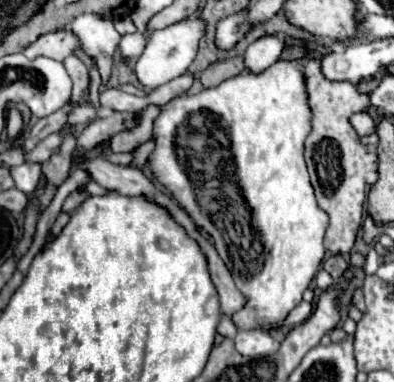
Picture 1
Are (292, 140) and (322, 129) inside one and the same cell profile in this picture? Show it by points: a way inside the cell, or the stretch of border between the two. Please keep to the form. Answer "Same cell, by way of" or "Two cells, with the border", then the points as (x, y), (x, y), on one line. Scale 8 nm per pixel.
Two cells, with the border (304, 78), (308, 104), (312, 113), (312, 129), (304, 142), (304, 160), (314, 191)

